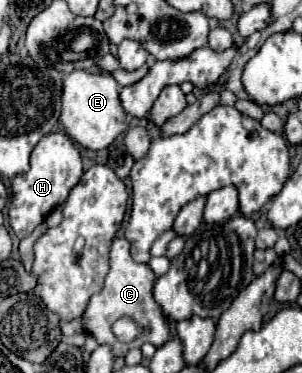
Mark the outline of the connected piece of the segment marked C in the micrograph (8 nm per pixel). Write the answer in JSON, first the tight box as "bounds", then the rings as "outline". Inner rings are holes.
{"bounds":[82,237,170,357],"outline":[[[116,237],[114,243],[112,243],[112,249],[110,249],[110,273],[106,275],[106,285],[98,295],[94,295],[90,299],[88,309],[82,315],[84,333],[92,335],[98,341],[98,345],[110,345],[114,357],[126,355],[128,349],[140,347],[142,343],[152,343],[154,347],[162,347],[170,339],[170,327],[168,327],[168,323],[162,315],[160,305],[152,297],[152,285],[154,285],[152,269],[144,263],[132,261],[130,243],[124,237]],[[120,317],[130,317],[132,321],[136,321],[144,329],[144,333],[140,337],[136,337],[134,341],[130,341],[130,343],[118,341],[112,335],[110,325]]]}

